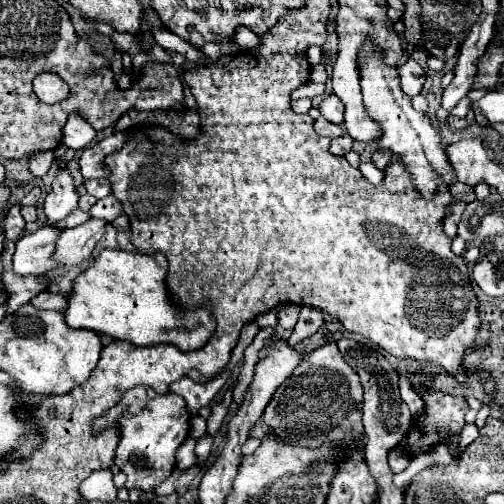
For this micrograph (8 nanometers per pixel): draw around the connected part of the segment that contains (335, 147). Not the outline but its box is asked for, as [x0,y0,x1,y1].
[330,135,352,155]

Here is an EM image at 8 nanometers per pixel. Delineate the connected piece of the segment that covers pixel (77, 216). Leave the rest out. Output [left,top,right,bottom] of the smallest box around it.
[62,209,90,229]

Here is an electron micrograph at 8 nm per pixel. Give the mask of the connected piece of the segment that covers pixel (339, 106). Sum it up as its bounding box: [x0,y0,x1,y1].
[318,95,344,125]

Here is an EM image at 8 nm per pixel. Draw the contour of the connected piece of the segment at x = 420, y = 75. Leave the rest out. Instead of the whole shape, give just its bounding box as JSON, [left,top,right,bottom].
[396,59,426,95]

